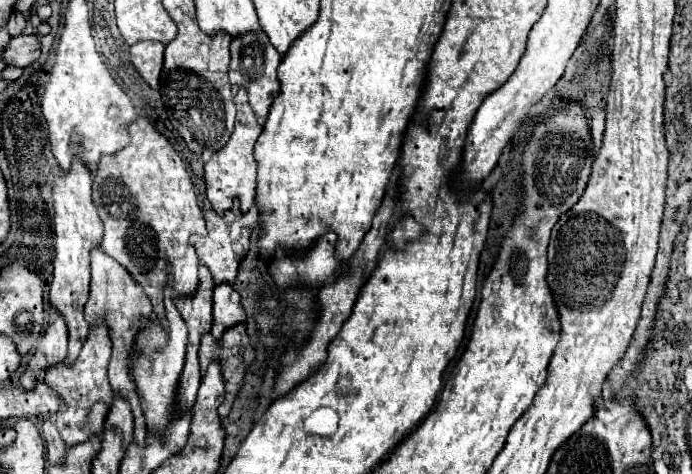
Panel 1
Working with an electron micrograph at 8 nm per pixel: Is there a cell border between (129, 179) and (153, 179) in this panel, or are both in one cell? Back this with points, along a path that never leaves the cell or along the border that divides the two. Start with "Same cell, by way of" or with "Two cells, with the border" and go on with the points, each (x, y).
Same cell, by way of (142, 179)

